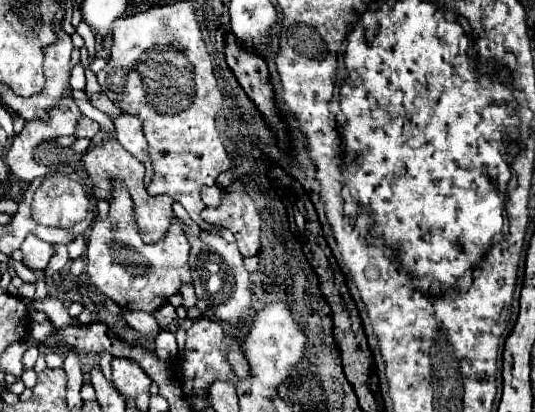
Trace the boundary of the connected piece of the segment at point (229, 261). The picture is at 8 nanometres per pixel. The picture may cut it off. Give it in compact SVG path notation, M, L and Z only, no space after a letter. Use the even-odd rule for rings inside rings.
M173 207L175 217L185 225L185 235L191 241L191 251L189 251L189 269L193 265L193 285L197 291L199 299L221 299L217 305L213 305L213 315L229 325L237 325L239 317L247 317L251 311L251 281L249 281L249 271L243 265L243 255L237 249L237 243L227 243L219 235L207 233L199 229L191 217L187 217L183 207ZM205 283L223 283L219 291L207 291Z

